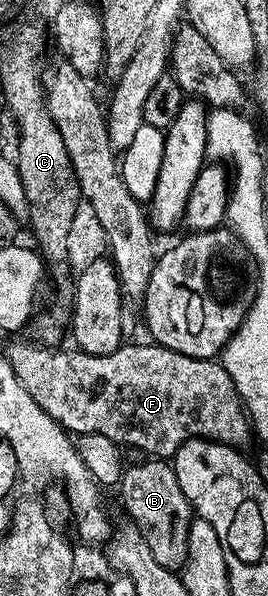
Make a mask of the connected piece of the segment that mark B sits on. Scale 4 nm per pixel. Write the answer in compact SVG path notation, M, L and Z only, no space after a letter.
M141 459L138 465L131 464L124 470L119 482L121 501L129 512L128 520L143 535L151 555L155 555L159 567L180 571L185 567L189 550L189 524L195 516L179 479L175 479L172 464L165 459Z

